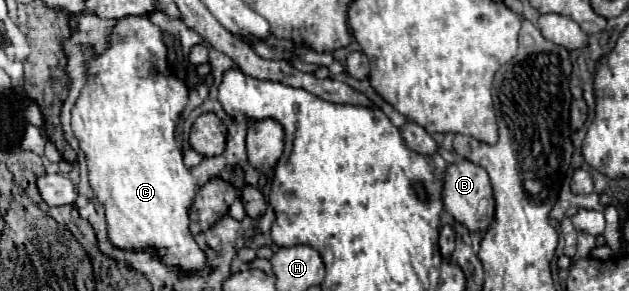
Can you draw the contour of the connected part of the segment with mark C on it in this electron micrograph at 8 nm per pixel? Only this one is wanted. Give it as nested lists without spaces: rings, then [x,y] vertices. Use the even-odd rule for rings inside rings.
[[[148,16],[122,18],[112,38],[114,46],[92,60],[88,86],[82,90],[72,110],[72,130],[80,142],[80,150],[86,154],[90,186],[106,212],[108,240],[122,250],[138,252],[152,248],[166,266],[176,266],[184,274],[194,274],[206,268],[206,254],[198,248],[188,228],[188,210],[194,202],[198,182],[184,166],[182,152],[174,138],[176,120],[188,102],[188,88],[168,72],[162,32]]]

